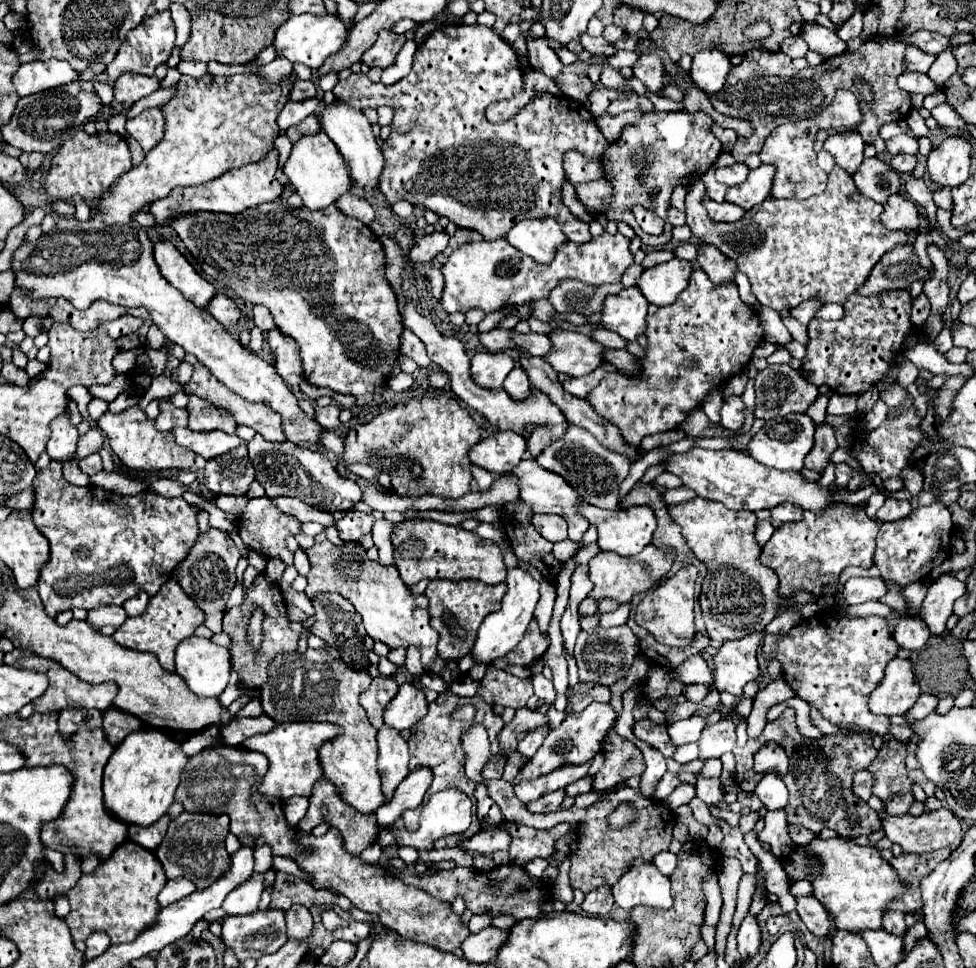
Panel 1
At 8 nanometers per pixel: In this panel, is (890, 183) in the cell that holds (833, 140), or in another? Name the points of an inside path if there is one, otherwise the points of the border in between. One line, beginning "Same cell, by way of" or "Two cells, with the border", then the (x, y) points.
Two cells, with the border (852, 175), (854, 175), (860, 169), (860, 166), (862, 165), (862, 162), (865, 158)

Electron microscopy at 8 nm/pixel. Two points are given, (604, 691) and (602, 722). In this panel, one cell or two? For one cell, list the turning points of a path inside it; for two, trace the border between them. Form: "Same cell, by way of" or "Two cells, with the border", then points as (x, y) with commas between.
Two cells, with the border (567, 716), (570, 716), (570, 714), (574, 714), (574, 712), (581, 712), (584, 708), (588, 707), (588, 704), (591, 704), (592, 702), (610, 703)

